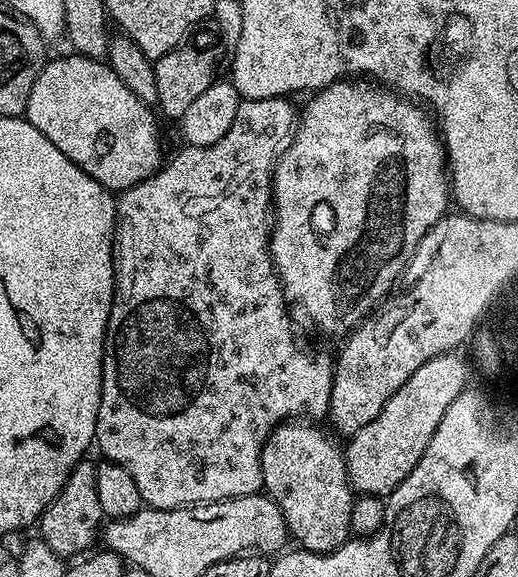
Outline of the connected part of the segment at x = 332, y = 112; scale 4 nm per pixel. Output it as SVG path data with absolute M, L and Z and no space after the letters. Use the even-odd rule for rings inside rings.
M343 80L328 84L322 90L315 90L307 98L310 99L307 100L306 107L304 107L303 110L301 107L300 117L297 119L296 129L293 131L292 137L285 143L284 149L281 151L281 153L279 153L274 163L274 172L272 175L272 229L270 231L270 255L274 261L274 270L276 273L278 273L278 279L282 285L282 295L285 296L287 303L294 305L295 302L295 304L298 305L299 308L302 309L303 312L306 313L307 316L310 317L311 320L314 321L324 333L331 334L332 337L338 338L337 340L342 340L345 339L346 335L349 334L351 330L355 330L355 328L357 328L369 314L373 314L379 303L381 303L383 299L385 299L387 295L389 295L391 291L395 289L394 281L401 276L402 269L404 269L406 266L406 261L408 261L409 258L417 252L418 245L420 245L422 242L422 237L424 237L425 234L429 235L431 231L433 231L434 225L436 225L436 223L438 223L438 221L442 218L447 217L448 209L446 210L446 205L448 207L451 205L452 198L450 184L448 181L446 151L444 149L444 143L440 137L439 131L436 129L435 123L431 121L431 119L430 122L428 119L426 119L427 111L423 109L421 105L415 104L413 101L411 101L411 99L405 96L399 96L397 93L395 93L395 91L389 88L383 88L378 84L371 84L366 80ZM320 186L322 186L324 198L328 198L328 205L326 205L325 209L329 211L329 213L334 213L334 231L327 236L326 242L321 242L321 240L318 239L319 231L316 228L308 228L308 222L306 222L306 220L308 220L308 210L312 208L312 198L314 198L314 192L312 192L312 190L316 190L316 188L320 188Z

